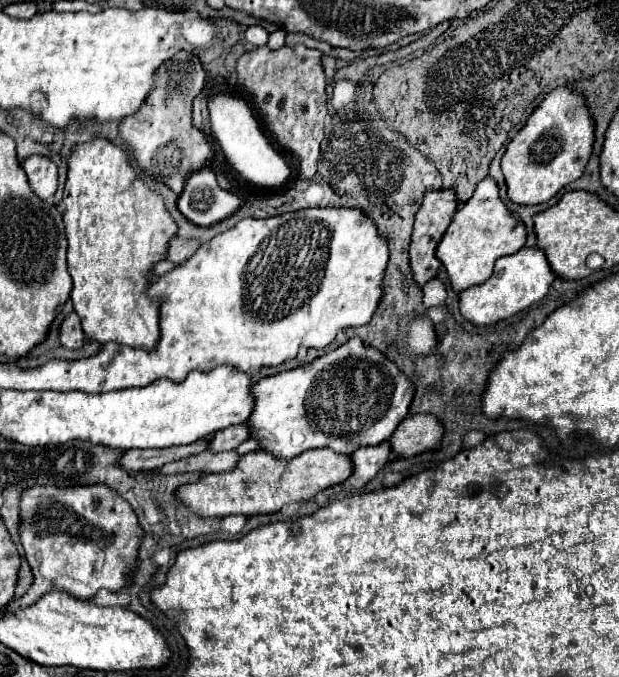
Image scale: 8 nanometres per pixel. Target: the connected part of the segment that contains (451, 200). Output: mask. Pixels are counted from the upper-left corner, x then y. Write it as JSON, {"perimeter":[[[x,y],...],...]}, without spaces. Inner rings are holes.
{"perimeter":[[[429,191],[423,197],[423,203],[415,215],[415,225],[413,225],[411,245],[409,245],[409,265],[413,271],[413,281],[419,283],[419,287],[423,287],[429,279],[433,279],[441,267],[439,259],[435,257],[435,247],[441,241],[443,233],[447,231],[455,209],[457,209],[457,201],[453,191]]]}

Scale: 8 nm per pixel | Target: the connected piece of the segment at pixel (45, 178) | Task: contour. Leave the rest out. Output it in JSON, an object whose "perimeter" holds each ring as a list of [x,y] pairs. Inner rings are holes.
{"perimeter":[[[33,155],[23,161],[23,171],[31,183],[31,189],[43,201],[51,199],[57,191],[57,165],[41,155]]]}

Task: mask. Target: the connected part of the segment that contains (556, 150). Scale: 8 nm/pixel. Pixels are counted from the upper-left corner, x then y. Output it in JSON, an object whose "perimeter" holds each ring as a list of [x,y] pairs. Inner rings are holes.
{"perimeter":[[[567,87],[553,89],[531,113],[523,129],[511,139],[501,157],[507,197],[515,205],[539,205],[549,201],[557,191],[583,175],[591,151],[593,119],[585,107],[583,95],[577,95]]]}

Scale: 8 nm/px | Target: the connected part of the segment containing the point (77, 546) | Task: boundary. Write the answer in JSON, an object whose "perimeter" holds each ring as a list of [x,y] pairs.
{"perimeter":[[[35,485],[21,495],[21,543],[27,553],[27,561],[33,569],[33,587],[23,595],[23,599],[7,603],[5,615],[17,613],[21,607],[33,605],[41,595],[57,589],[79,599],[91,599],[99,589],[119,591],[129,583],[129,575],[135,571],[135,559],[141,539],[141,527],[131,505],[113,493],[105,485],[71,487],[61,489],[55,485]]]}

